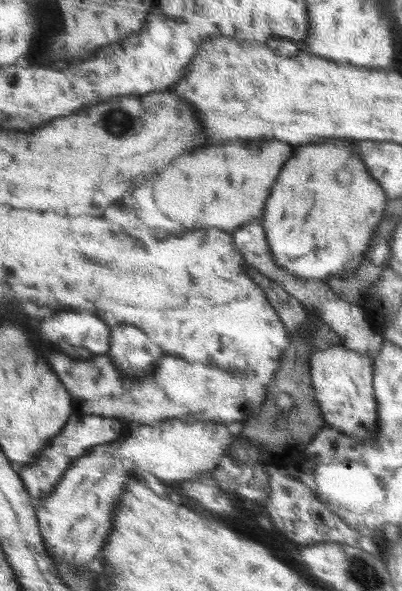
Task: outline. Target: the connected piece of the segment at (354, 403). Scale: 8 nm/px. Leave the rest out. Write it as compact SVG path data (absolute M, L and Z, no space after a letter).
M339 345L317 349L309 360L309 376L324 421L358 442L370 439L375 434L378 423L378 404L373 388L374 362L375 356L361 354Z

